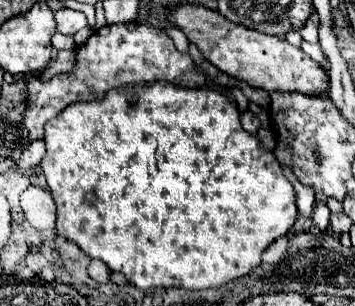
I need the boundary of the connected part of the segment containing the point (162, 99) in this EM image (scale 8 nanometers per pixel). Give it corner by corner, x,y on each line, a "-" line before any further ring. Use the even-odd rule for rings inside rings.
169,83
131,85
109,91
103,99
93,103
73,103
45,125
47,155
41,161
49,191
57,205
57,233
77,243
91,259
101,259
111,271
119,271
125,279
139,287
185,287
185,289
209,289
221,287
237,277
251,273
261,263
261,253
277,239
283,237
297,219
295,189
283,177
281,165
275,155
259,143
255,135
243,131
239,123
239,109
225,95
211,89
183,89

